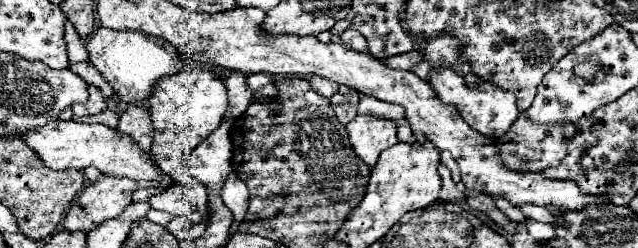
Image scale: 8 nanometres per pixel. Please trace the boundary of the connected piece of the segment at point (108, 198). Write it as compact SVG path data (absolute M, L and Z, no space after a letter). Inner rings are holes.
M101 173L95 183L89 183L75 197L75 203L69 207L69 211L65 215L63 227L69 229L69 231L89 231L89 229L95 229L95 225L99 225L99 223L103 223L107 219L119 217L125 211L125 207L131 203L133 191L137 191L141 187L171 187L173 183L175 181L169 175L163 175L161 181L133 181L129 177L115 177L115 175L109 175L109 173Z

